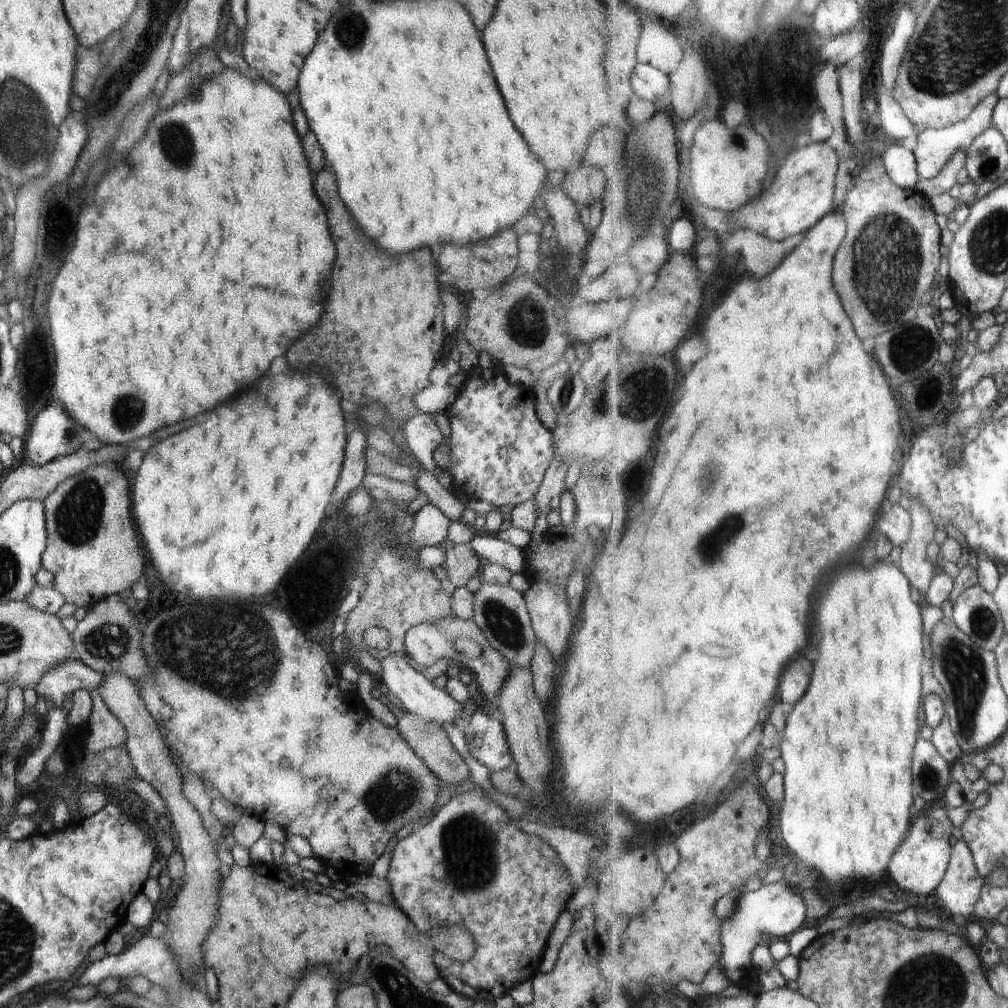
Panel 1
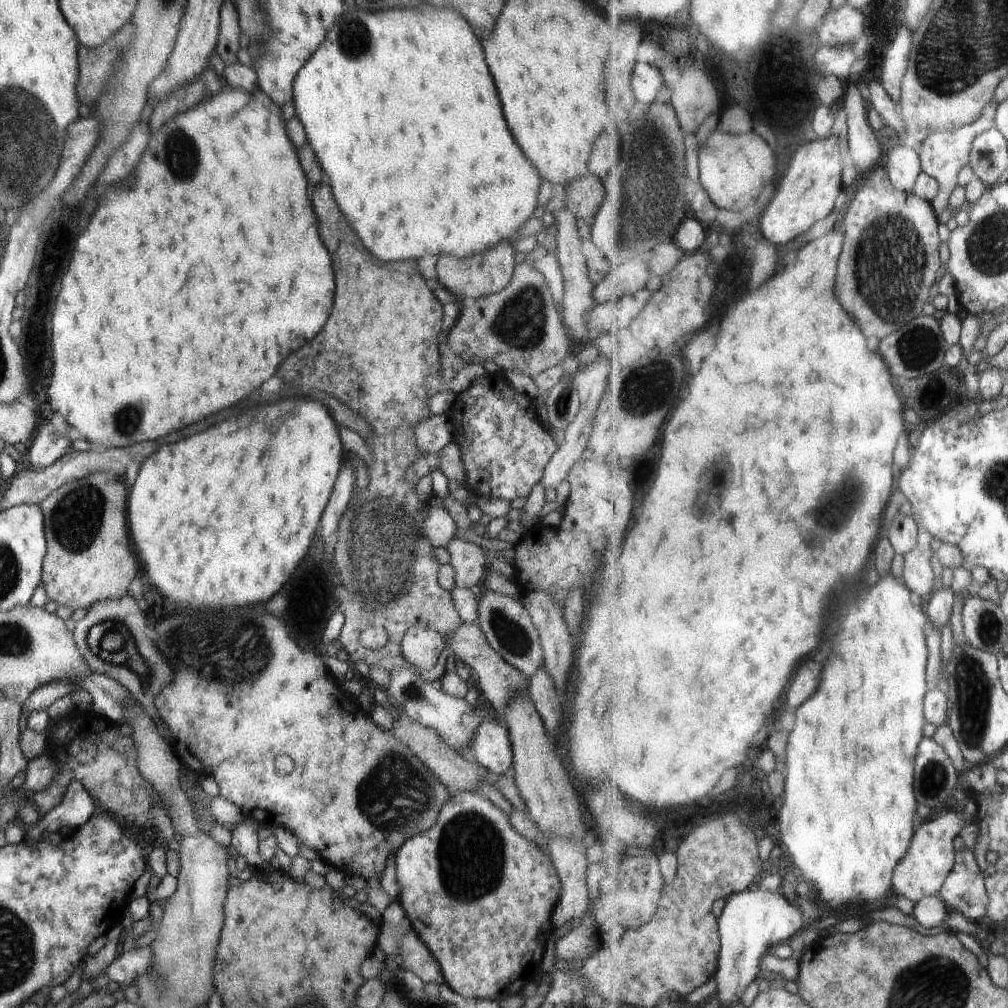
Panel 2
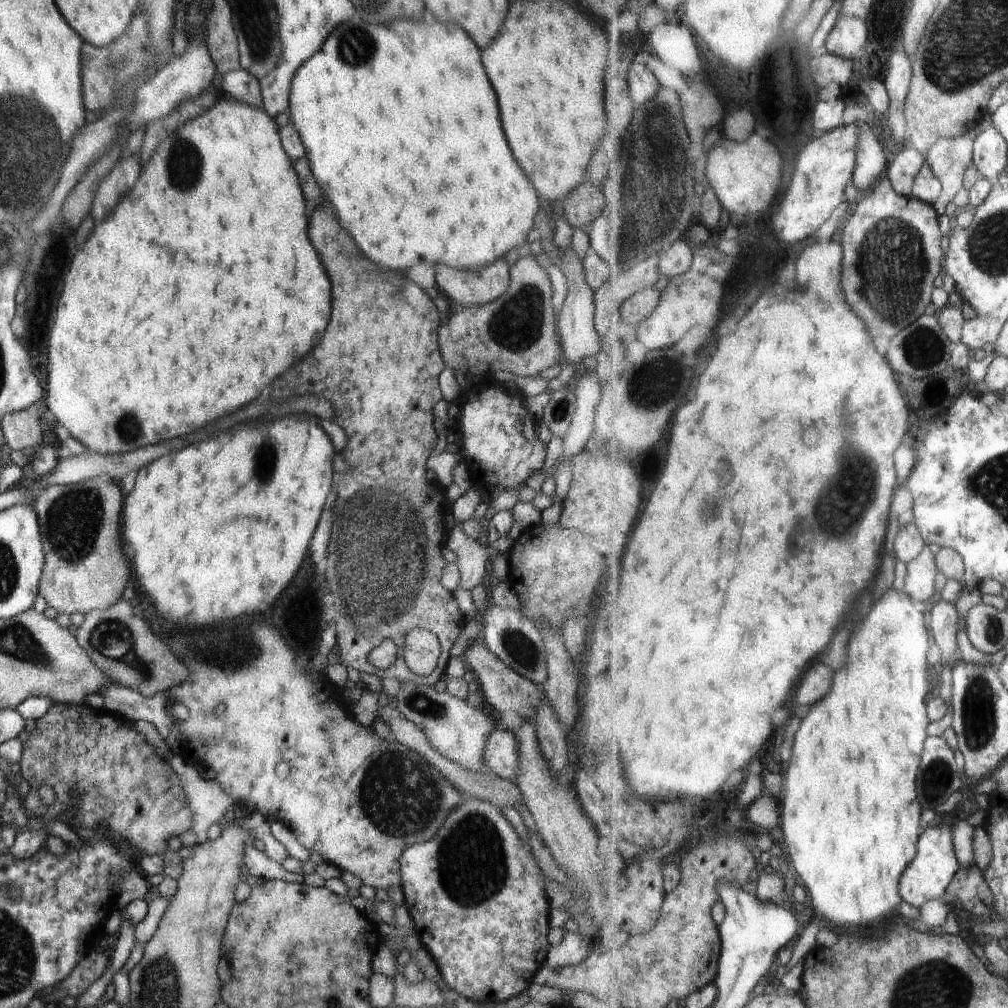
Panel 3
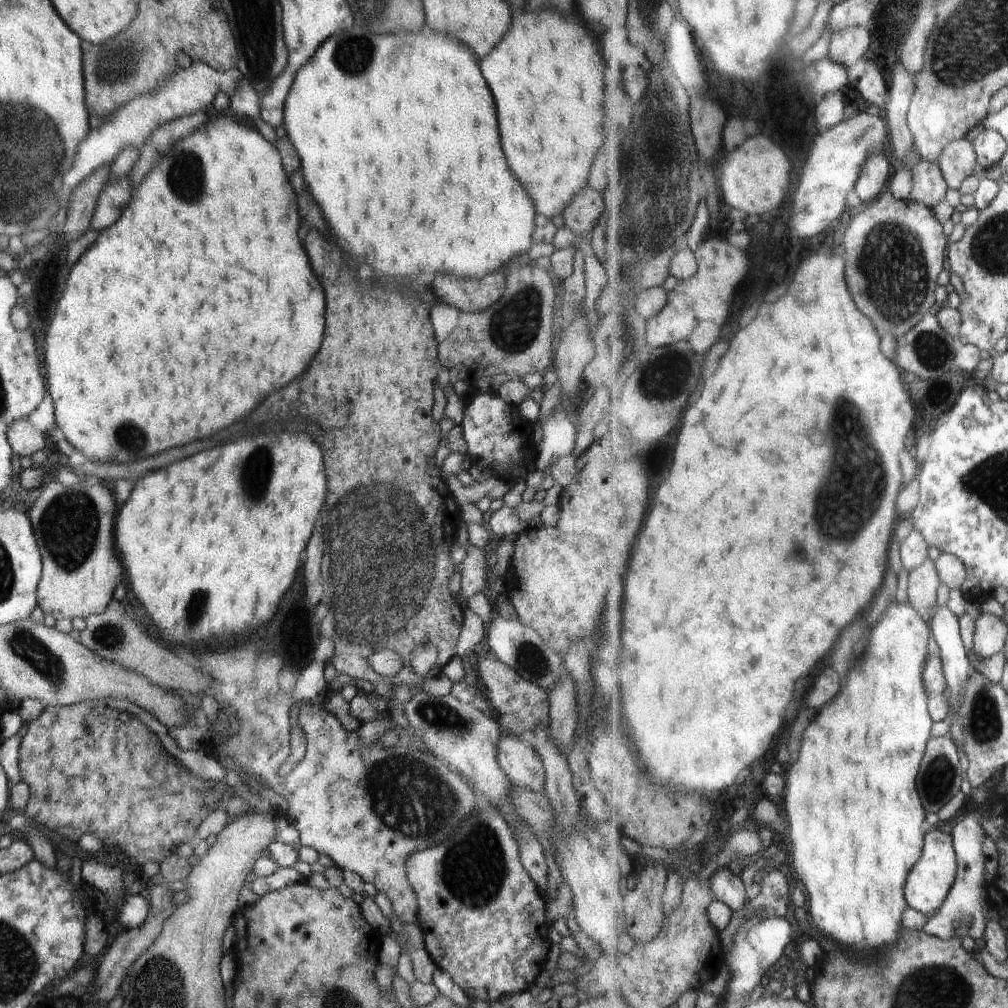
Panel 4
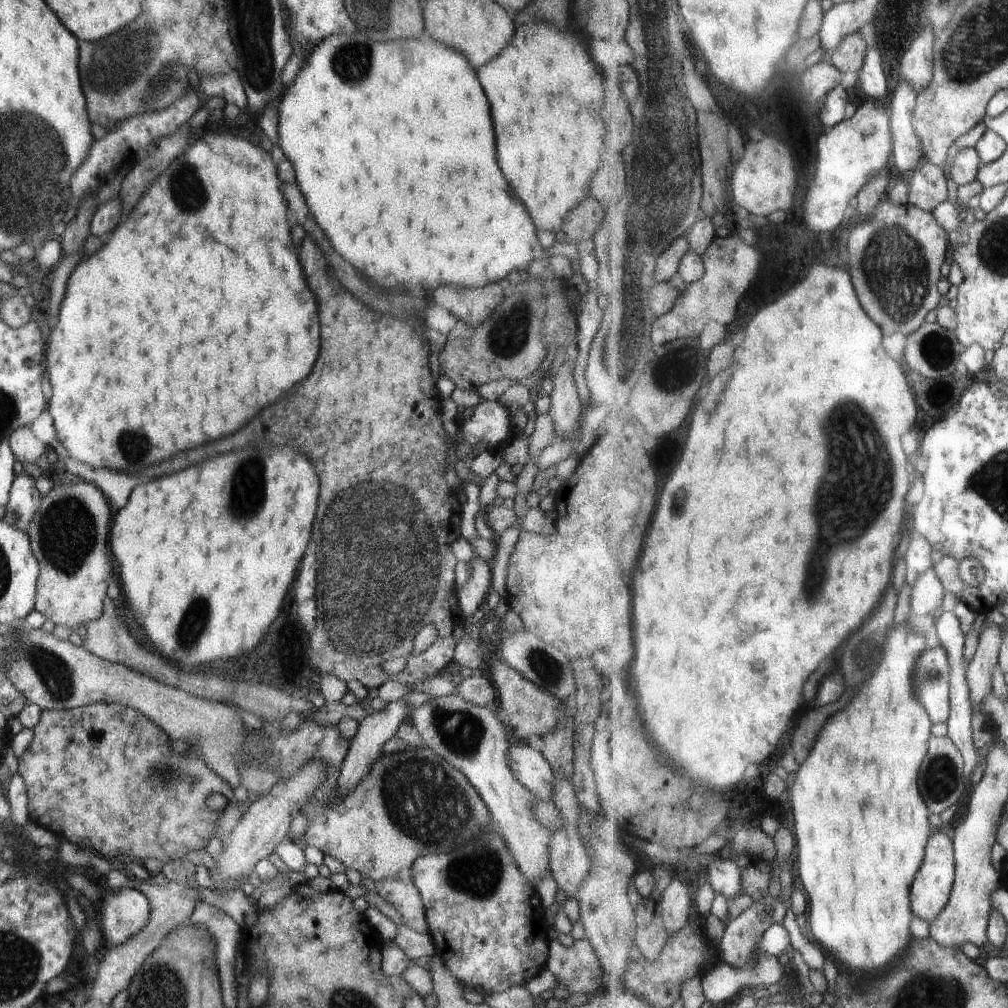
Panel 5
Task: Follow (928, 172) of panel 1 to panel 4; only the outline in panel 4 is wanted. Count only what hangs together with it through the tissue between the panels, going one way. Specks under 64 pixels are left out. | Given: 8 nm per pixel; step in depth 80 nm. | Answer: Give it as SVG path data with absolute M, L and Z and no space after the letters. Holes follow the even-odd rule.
M962 139L949 145L938 162L950 189L958 190L972 174L980 170L979 156L974 142Z

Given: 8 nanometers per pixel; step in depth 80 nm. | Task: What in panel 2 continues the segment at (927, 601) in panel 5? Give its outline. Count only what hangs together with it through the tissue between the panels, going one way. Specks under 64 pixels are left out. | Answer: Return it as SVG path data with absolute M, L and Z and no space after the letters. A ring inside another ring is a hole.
M920 527L917 547L905 556L905 569L903 580L911 591L920 596L930 596L938 588L937 575L932 566L935 550L932 542L935 536Z

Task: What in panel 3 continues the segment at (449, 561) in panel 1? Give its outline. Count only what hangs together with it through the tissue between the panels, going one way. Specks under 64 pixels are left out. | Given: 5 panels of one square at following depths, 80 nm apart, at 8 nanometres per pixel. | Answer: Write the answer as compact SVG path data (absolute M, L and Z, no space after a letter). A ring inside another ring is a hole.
M455 522L448 533L447 546L456 554L456 564L461 574L459 587L471 591L478 584L485 583L493 550L472 540L464 532L460 522Z

